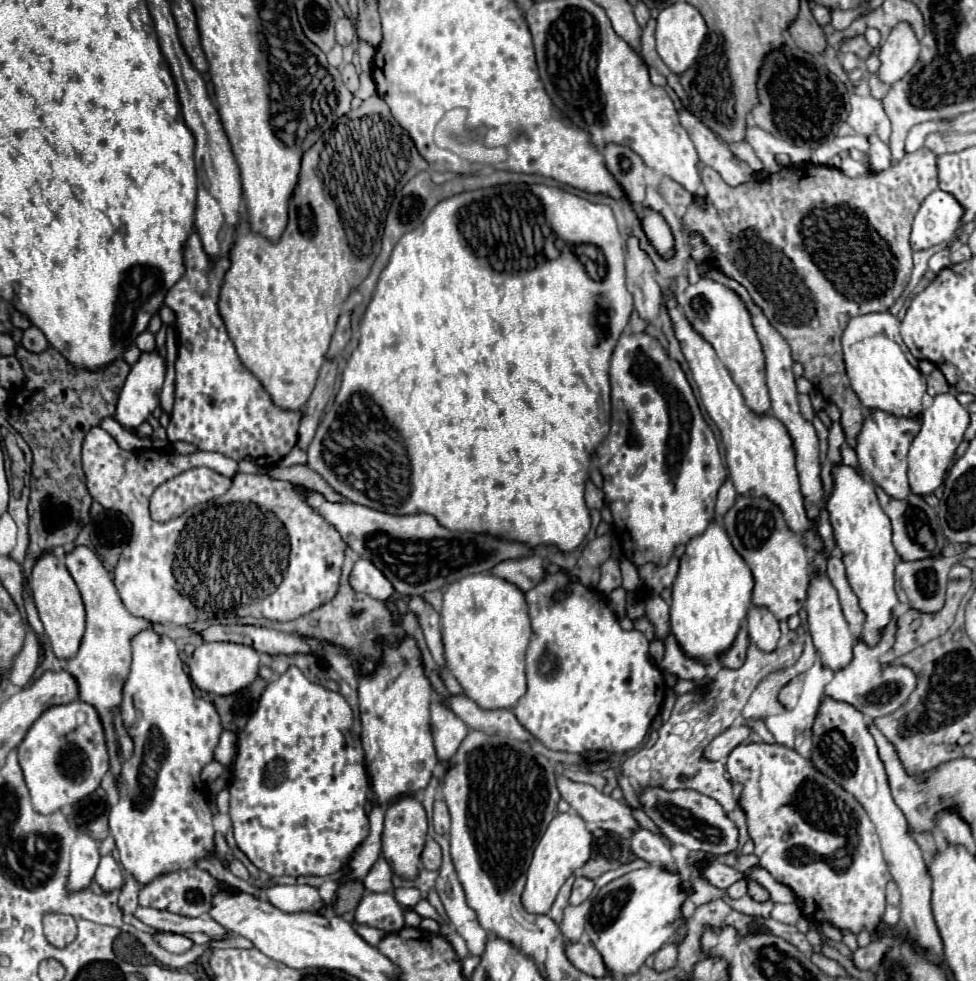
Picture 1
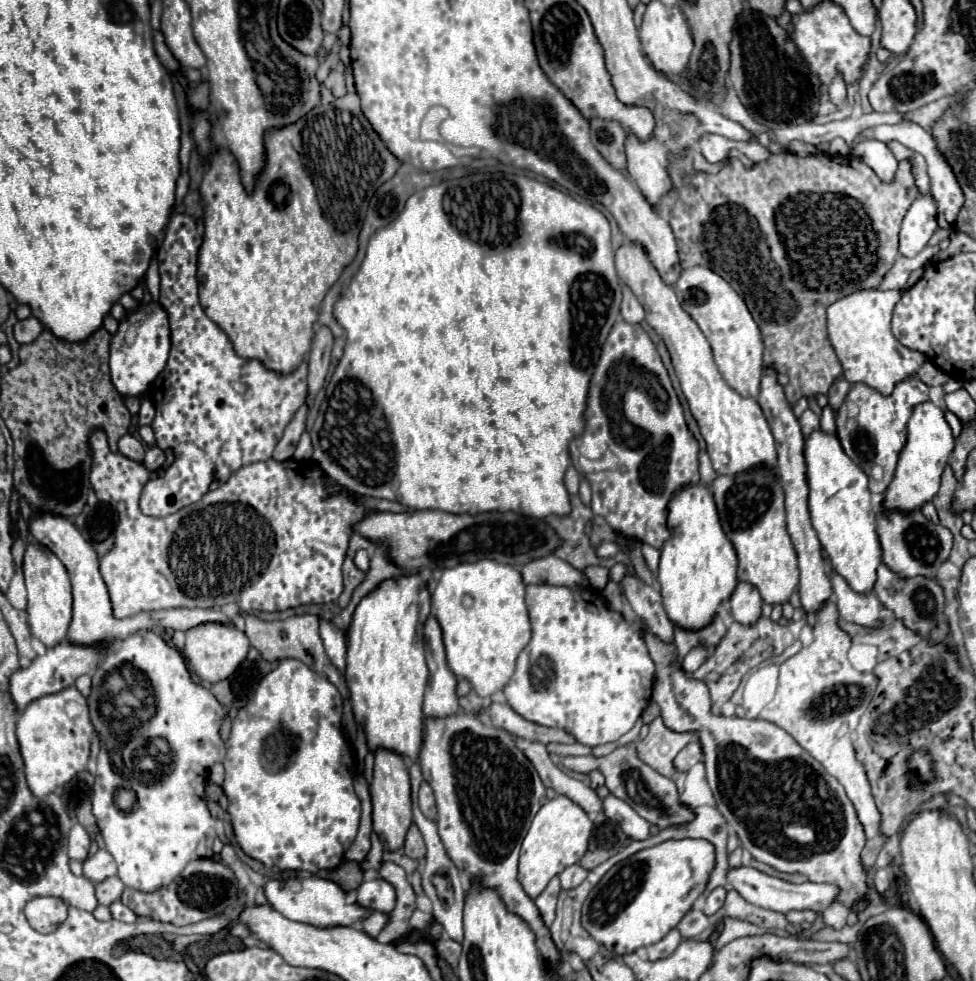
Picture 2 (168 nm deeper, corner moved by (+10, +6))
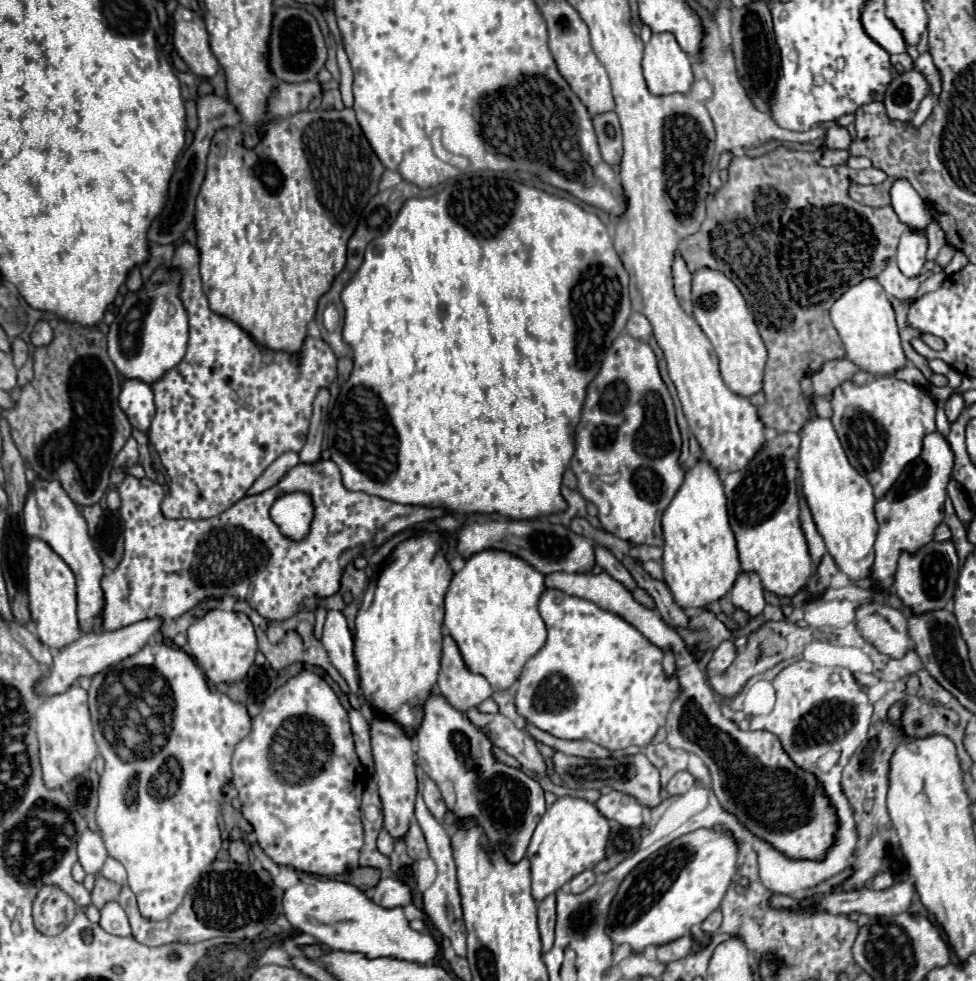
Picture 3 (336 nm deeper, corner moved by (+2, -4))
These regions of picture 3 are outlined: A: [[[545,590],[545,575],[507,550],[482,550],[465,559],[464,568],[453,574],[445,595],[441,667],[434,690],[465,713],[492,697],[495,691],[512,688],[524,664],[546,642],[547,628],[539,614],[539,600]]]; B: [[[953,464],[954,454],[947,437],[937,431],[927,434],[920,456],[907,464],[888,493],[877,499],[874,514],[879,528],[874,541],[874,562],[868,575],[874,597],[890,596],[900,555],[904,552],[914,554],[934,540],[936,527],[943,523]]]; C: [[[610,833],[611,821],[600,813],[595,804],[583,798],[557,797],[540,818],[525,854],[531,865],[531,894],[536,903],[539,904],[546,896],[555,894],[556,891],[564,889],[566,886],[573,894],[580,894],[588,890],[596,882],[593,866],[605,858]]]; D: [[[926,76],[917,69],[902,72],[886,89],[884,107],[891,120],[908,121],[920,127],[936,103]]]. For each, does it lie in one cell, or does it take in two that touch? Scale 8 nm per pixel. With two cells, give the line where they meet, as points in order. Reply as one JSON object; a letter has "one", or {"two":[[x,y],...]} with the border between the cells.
{"A":{"two":[[443,636],[447,634],[453,639],[465,665],[471,671],[479,673],[495,690]]},"B":"one","C":{"two":[[592,869],[586,868],[576,874],[567,883],[567,886]]},"D":{"two":[[929,90],[920,100],[911,121]]}}

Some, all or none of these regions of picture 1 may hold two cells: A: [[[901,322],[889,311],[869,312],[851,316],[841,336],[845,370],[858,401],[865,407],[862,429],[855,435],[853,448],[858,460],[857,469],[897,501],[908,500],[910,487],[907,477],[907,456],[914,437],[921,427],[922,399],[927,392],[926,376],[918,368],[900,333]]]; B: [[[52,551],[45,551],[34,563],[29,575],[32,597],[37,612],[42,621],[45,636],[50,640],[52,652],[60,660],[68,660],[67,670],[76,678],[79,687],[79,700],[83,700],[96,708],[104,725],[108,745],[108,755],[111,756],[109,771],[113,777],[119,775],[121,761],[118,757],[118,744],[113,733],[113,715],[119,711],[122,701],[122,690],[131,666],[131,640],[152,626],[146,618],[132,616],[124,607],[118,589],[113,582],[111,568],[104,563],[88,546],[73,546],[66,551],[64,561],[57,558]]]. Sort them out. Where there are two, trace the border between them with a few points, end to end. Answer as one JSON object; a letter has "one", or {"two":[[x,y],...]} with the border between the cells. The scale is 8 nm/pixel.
{"A":{"two":[[866,410],[875,407],[897,415],[913,416],[918,413],[920,414]]},"B":{"two":[[64,560],[65,567],[79,591],[84,606],[84,630],[76,653],[68,660]]}}

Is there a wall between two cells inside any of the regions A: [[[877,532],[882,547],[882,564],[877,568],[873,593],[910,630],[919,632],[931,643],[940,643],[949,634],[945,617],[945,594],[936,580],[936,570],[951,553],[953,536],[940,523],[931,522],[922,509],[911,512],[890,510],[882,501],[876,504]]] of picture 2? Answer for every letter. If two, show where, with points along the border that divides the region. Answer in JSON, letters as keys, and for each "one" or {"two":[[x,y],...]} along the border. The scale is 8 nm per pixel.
{"A":{"two":[[883,563],[897,575],[907,577],[925,575],[935,579]]}}

